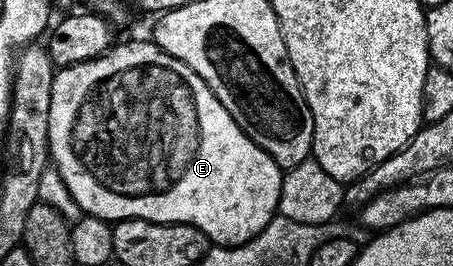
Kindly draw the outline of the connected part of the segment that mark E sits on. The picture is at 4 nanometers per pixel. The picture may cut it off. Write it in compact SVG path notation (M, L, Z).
M151 40L145 42L124 42L113 45L105 54L94 60L86 60L82 64L62 66L57 69L54 76L54 88L50 96L50 120L48 121L48 152L51 165L66 182L66 188L70 188L70 196L78 200L81 211L85 215L102 218L109 224L120 222L124 218L145 218L151 222L185 222L194 228L198 228L208 237L209 243L216 246L240 246L243 242L249 242L251 238L271 218L277 217L280 205L280 183L282 171L278 163L254 140L242 132L242 128L222 108L222 104L210 92L210 88L182 60L166 53L161 46Z

